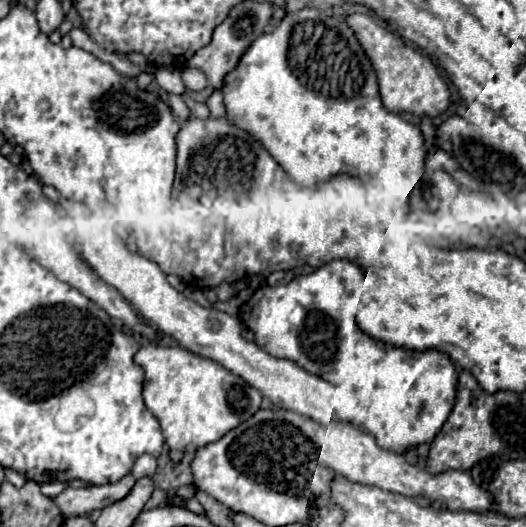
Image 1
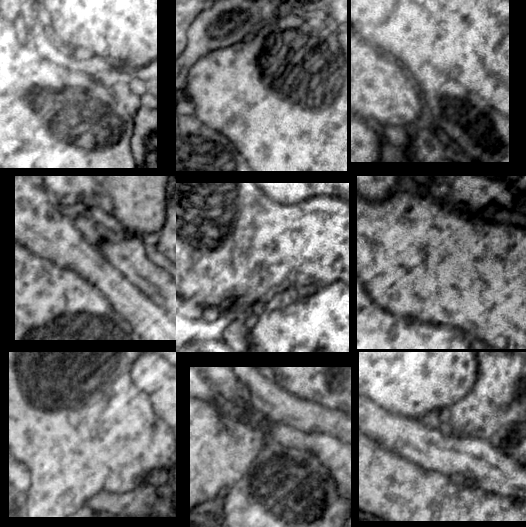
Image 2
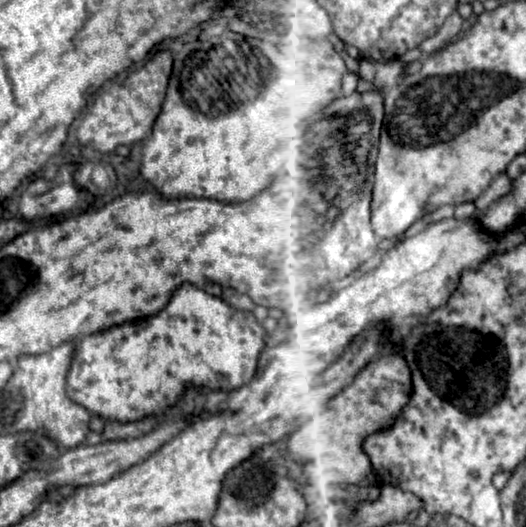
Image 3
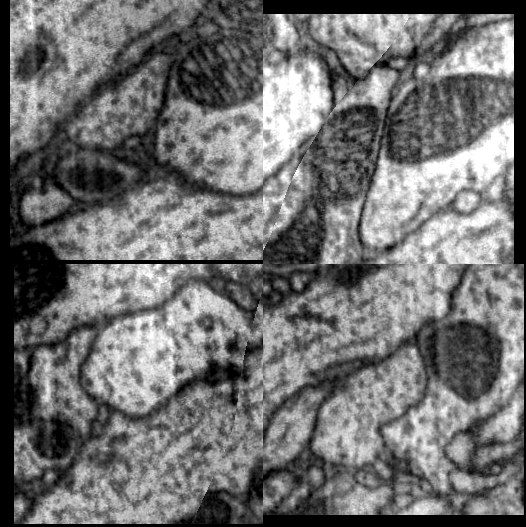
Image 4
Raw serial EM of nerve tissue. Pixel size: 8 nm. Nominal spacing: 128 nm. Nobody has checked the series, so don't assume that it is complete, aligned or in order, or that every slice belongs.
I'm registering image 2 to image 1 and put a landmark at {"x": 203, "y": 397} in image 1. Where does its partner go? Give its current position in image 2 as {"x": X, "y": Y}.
{"x": 220, "y": 427}

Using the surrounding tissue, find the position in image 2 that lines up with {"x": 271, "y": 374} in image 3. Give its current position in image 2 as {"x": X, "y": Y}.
{"x": 269, "y": 380}

